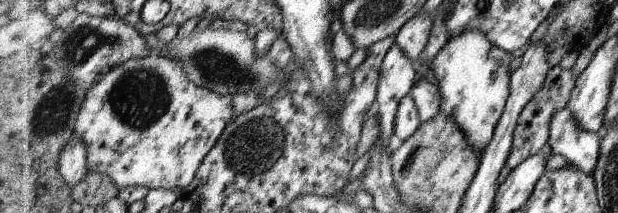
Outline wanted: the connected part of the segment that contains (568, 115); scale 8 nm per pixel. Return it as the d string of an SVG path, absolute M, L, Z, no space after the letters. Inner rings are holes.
M565 106L550 117L548 134L547 145L553 154L563 155L569 165L592 175L600 159L601 137L597 133L581 127L575 113Z

